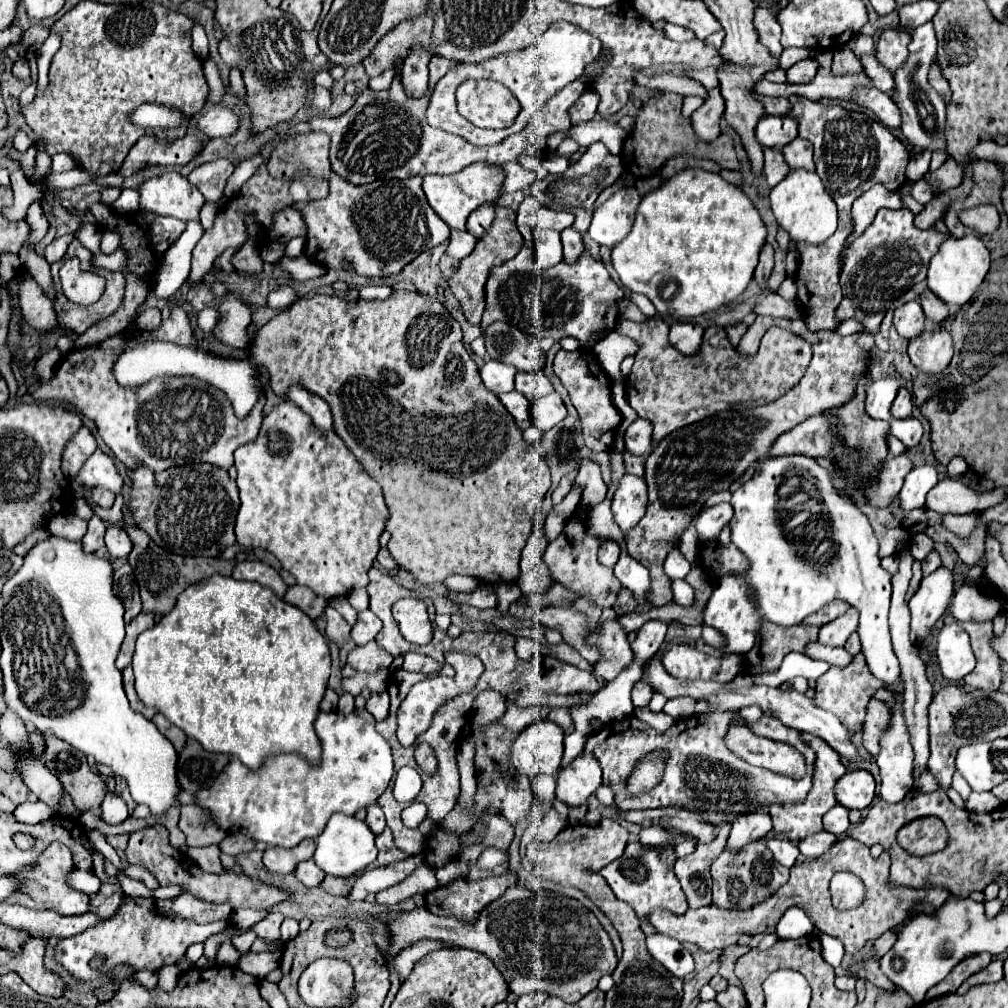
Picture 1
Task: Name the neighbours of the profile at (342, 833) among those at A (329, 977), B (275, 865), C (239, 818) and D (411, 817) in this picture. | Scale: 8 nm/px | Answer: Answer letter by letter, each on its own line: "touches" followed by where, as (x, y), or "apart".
A: apart
B: touches (315, 849)
C: touches (329, 817)
D: apart

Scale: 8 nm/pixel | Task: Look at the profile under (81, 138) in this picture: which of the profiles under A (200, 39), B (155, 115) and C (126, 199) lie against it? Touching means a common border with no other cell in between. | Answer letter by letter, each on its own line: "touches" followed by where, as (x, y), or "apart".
A: touches (191, 42)
B: touches (156, 127)
C: apart

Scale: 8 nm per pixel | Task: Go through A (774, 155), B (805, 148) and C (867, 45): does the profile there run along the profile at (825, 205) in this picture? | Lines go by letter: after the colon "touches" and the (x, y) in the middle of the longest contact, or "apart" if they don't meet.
A: touches (781, 180)
B: touches (803, 168)
C: apart

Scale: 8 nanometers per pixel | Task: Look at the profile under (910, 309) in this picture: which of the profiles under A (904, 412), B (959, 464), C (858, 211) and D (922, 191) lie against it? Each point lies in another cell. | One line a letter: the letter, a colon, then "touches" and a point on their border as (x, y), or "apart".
A: apart
B: apart
C: apart
D: apart

